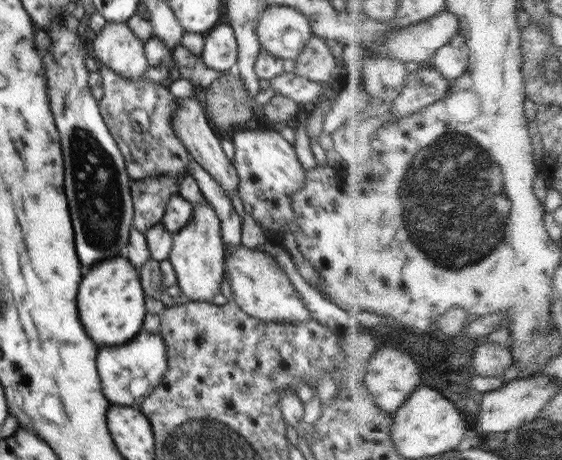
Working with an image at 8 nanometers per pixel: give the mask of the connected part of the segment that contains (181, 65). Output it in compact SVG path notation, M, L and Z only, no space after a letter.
M178 44L178 47L174 50L172 58L175 62L176 77L190 80L199 92L221 75L220 71L207 68L200 55L189 52L181 44Z

